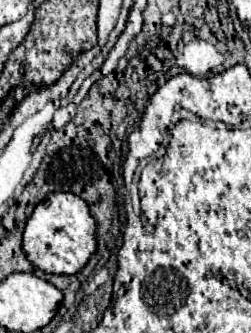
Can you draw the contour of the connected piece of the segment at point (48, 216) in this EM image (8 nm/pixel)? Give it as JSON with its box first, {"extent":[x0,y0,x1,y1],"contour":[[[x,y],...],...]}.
{"extent":[22,192,96,274],"contour":[[[54,192],[46,196],[26,222],[22,250],[26,258],[40,270],[50,274],[76,274],[84,268],[96,250],[96,222],[88,212],[88,204],[72,192]]]}

